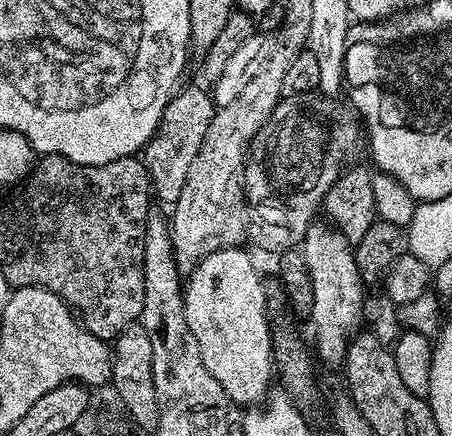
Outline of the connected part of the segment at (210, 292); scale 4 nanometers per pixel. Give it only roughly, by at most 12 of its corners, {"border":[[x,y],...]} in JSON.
{"border":[[217,249],[184,285],[205,367],[248,407],[274,377],[264,277]]}

